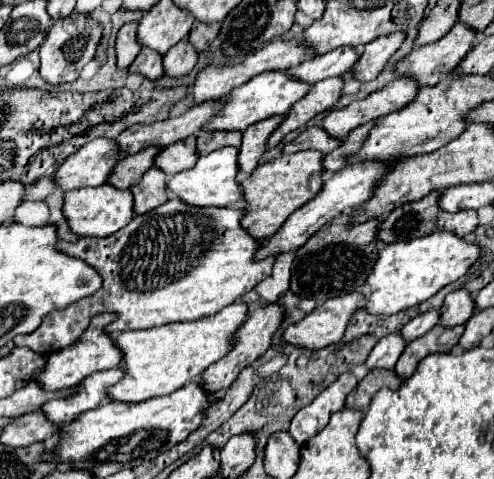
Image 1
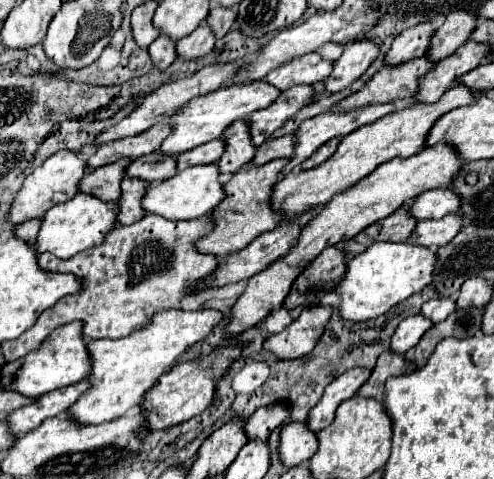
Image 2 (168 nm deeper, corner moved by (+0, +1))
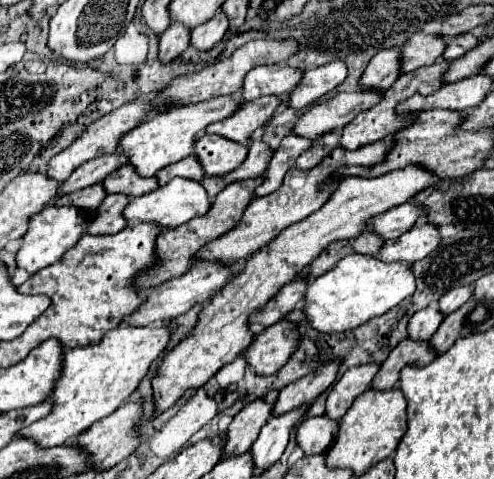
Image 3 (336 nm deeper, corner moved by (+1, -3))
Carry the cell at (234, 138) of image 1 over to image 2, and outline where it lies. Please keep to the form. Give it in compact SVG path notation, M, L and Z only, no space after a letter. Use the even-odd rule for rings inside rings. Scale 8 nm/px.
M219 137L219 141L211 141L207 145L199 145L199 149L191 149L187 153L181 153L177 157L177 167L179 167L179 171L183 171L193 165L215 163L215 161L219 161L221 155L223 155L223 139Z

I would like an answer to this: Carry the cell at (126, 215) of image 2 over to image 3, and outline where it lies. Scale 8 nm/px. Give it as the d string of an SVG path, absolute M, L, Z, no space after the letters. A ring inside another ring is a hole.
M118 193L118 195L108 195L100 207L90 215L90 225L86 229L88 235L110 235L118 233L126 227L126 219L122 215L124 207L128 205L128 197Z

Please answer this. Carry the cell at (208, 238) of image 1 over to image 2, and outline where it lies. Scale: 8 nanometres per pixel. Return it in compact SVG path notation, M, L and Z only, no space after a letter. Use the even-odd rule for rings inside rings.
M147 213L141 221L129 227L117 225L105 237L103 245L78 253L67 261L51 253L41 253L39 265L43 269L73 273L83 279L85 289L67 295L49 307L37 319L33 329L23 333L19 339L3 341L1 349L5 361L21 359L39 349L39 345L43 345L59 325L67 325L75 319L85 323L83 335L87 339L119 339L149 325L153 315L161 309L181 309L181 299L219 267L219 257L199 253L195 247L195 243L213 227L213 217L203 217L199 221L167 221L165 217Z

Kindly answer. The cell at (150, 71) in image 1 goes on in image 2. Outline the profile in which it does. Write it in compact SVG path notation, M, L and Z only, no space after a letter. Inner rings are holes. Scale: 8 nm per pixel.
M159 35L151 45L149 45L149 55L151 55L151 61L157 69L165 71L173 61L175 61L175 43L167 37L167 35Z

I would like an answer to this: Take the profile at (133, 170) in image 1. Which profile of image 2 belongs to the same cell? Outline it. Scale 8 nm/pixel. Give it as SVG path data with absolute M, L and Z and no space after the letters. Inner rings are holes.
M115 161L115 165L105 165L93 169L87 177L83 177L79 189L83 193L91 193L103 201L117 201L119 199L119 185L123 181L123 169L127 169L131 161Z

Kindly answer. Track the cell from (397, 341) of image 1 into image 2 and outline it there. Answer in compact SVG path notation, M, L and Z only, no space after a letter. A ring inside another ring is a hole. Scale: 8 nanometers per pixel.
M413 315L401 321L401 325L395 329L393 337L391 337L391 351L395 353L407 353L415 343L419 343L421 335L431 327L431 321L421 317L421 315Z

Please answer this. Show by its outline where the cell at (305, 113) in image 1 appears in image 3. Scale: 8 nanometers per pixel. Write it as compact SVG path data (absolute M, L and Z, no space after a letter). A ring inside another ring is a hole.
M274 95L258 97L256 101L242 101L242 109L236 109L234 117L226 117L226 121L216 121L214 125L208 125L206 133L216 133L220 137L244 145L250 139L252 131L266 125L266 121L272 117L278 105L280 97Z

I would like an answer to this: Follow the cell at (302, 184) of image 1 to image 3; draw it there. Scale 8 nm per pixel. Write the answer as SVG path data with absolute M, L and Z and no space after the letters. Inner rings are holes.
M262 177L258 179L246 179L246 181L238 181L228 185L226 189L222 189L216 195L216 207L212 201L210 213L206 213L206 217L194 217L194 221L188 221L186 225L180 225L178 229L166 229L162 235L158 235L156 239L156 257L160 259L158 265L154 265L154 269L150 269L150 273L142 273L142 277L138 277L138 289L152 289L154 285L160 285L172 277L180 277L184 275L192 263L194 263L194 255L198 253L198 249L206 243L210 243L212 239L218 239L220 235L228 233L242 217L244 209L248 207L248 203L252 201L252 193L254 189L262 183Z

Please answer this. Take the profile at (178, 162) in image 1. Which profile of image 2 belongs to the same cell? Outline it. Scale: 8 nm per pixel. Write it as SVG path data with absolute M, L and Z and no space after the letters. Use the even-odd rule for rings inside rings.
M155 151L151 155L143 155L143 157L135 159L127 167L127 177L139 177L149 183L157 183L157 181L169 179L177 173L175 161L177 161L177 157L159 157L159 151Z

